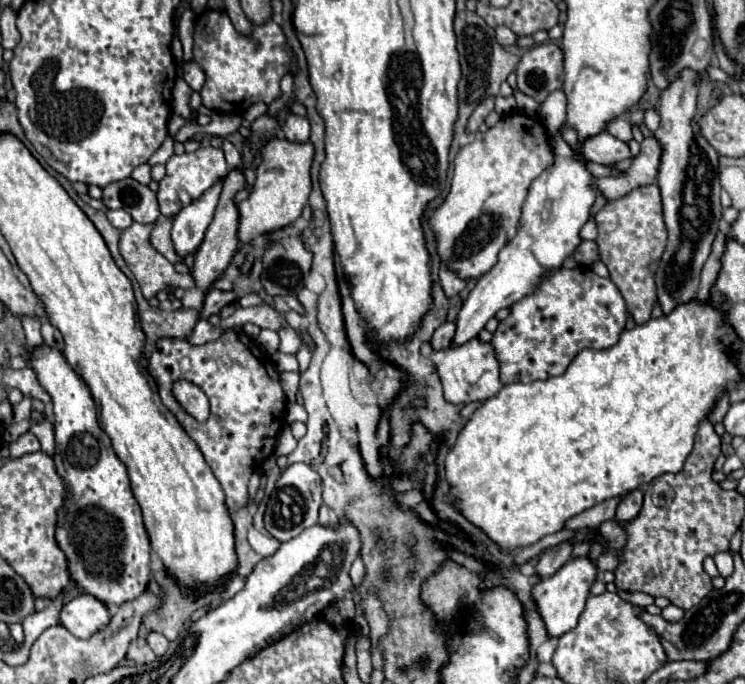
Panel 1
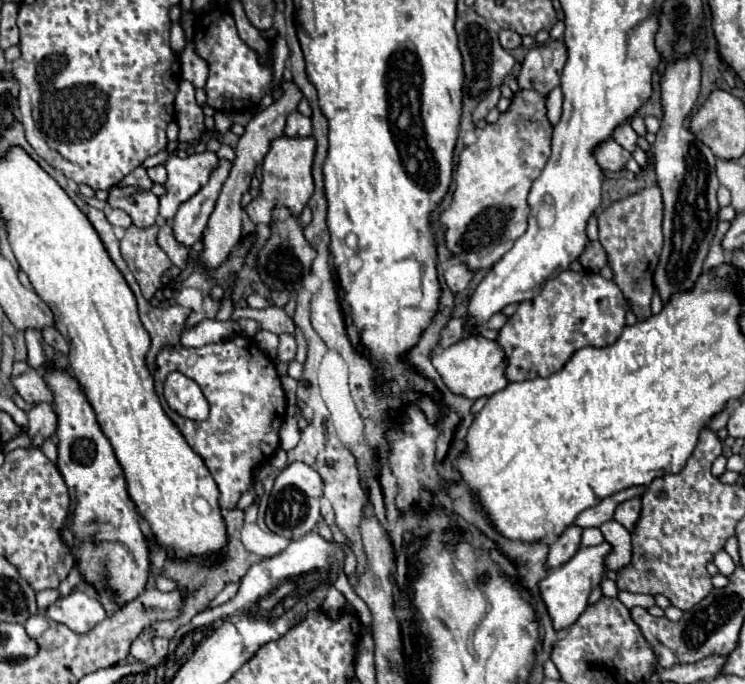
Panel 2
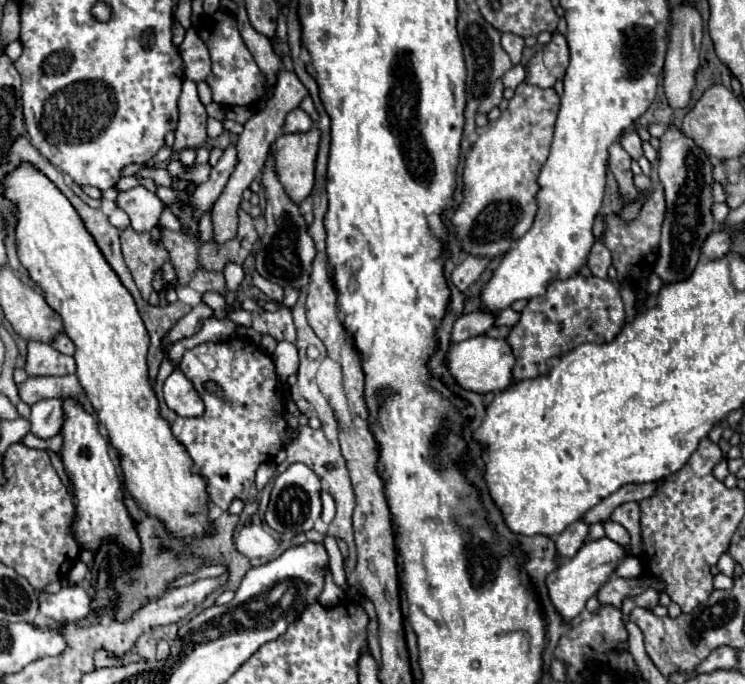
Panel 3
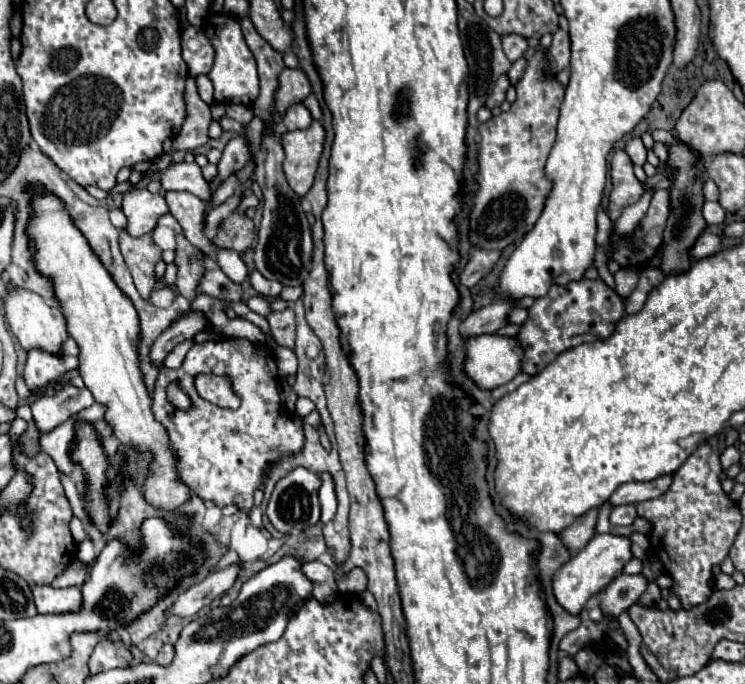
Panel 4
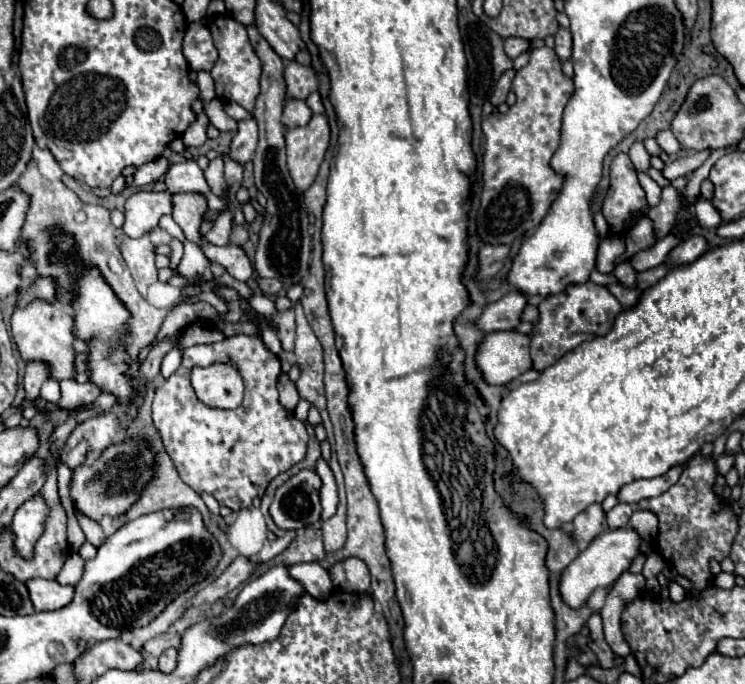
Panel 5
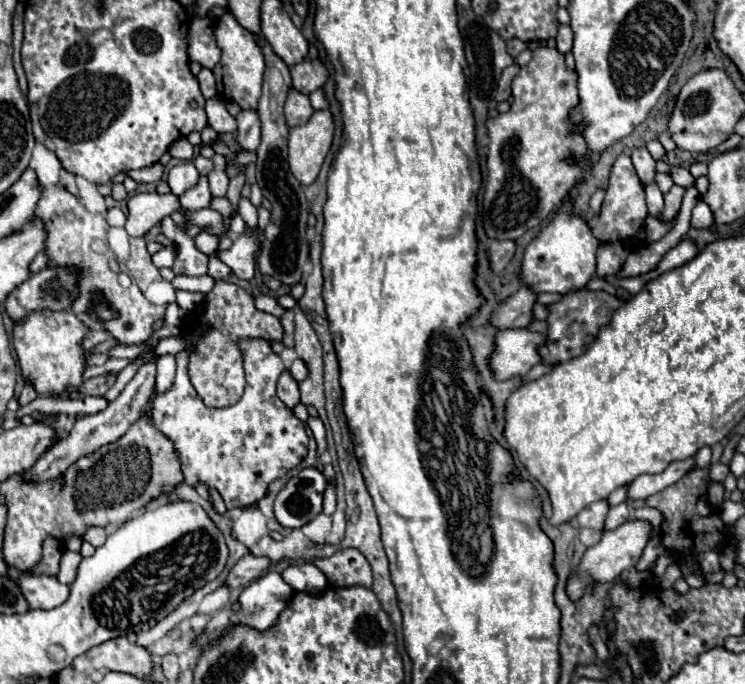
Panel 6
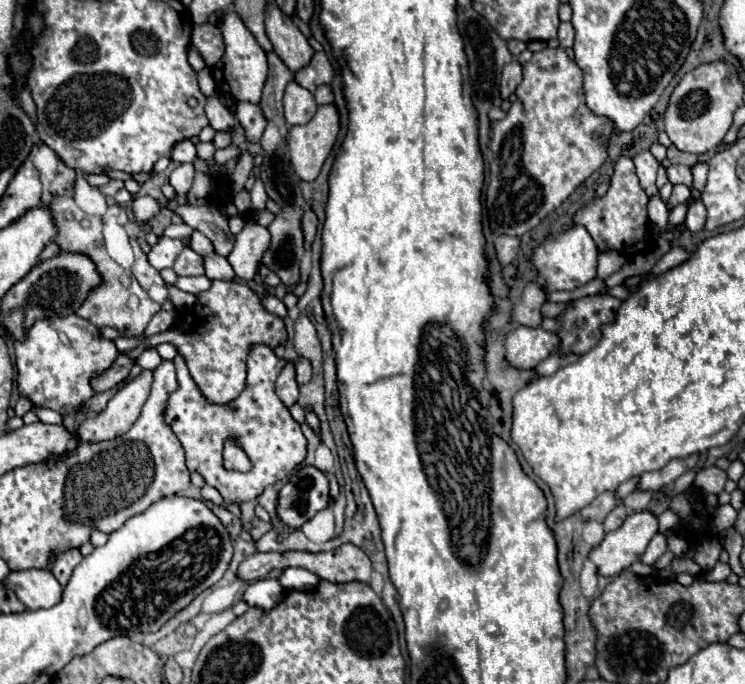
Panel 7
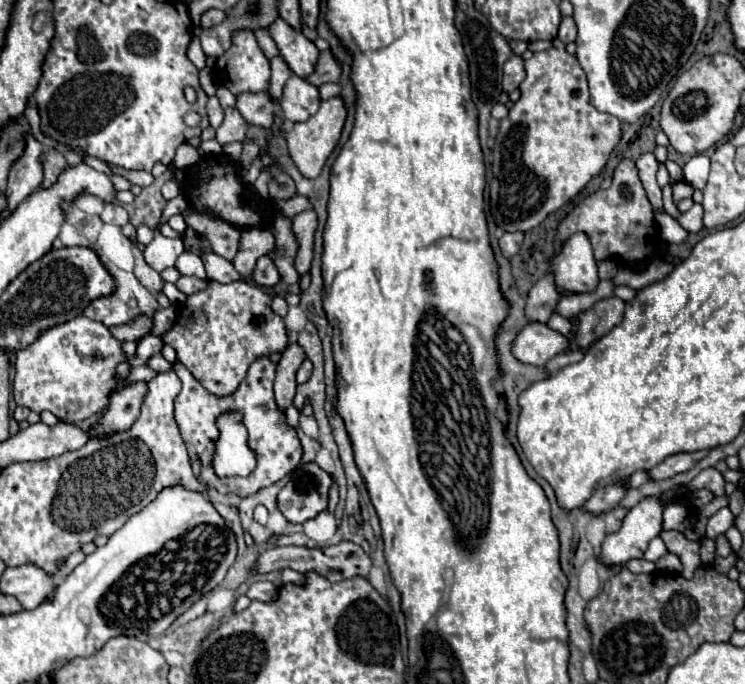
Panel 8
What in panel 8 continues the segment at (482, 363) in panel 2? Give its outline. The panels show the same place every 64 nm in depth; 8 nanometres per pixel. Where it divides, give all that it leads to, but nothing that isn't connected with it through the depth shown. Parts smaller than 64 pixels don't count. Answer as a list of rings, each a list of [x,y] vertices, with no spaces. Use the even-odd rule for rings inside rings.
[[[526,324],[512,342],[516,360],[532,366],[544,366],[550,358],[568,348],[568,338],[550,330],[546,324]]]

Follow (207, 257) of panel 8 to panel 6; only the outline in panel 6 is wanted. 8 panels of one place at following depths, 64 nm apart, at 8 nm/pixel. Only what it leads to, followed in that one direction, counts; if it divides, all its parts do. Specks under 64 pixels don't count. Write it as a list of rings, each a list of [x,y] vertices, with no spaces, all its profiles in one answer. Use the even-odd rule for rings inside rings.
[[[210,256],[208,274],[210,274],[214,280],[224,280],[224,278],[230,274],[230,268],[228,268],[224,262],[220,262],[216,256]]]

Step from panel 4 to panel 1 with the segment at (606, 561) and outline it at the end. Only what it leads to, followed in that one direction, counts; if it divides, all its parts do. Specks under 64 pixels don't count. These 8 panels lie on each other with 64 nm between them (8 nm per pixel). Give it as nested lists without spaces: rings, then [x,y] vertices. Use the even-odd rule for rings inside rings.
[[[584,556],[584,558],[568,560],[556,574],[540,580],[534,586],[532,600],[536,604],[540,618],[544,620],[544,626],[546,626],[546,632],[550,638],[560,638],[564,632],[570,632],[578,624],[578,618],[580,618],[586,598],[590,594],[588,590],[596,580],[596,572],[598,572],[596,564],[588,556]]]

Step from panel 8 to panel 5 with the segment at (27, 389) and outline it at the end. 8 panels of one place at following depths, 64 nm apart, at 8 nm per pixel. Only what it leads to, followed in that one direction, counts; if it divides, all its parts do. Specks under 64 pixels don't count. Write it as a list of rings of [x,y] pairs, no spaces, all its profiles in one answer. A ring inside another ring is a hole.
[[[58,288],[57,300],[54,303],[44,302],[44,300],[32,300],[28,302],[28,306],[24,308],[14,308],[12,318],[10,318],[10,326],[12,326],[12,336],[14,342],[22,354],[24,360],[44,360],[50,364],[52,368],[52,378],[64,380],[64,378],[74,378],[74,350],[72,350],[72,342],[74,342],[74,334],[72,334],[72,310],[71,302],[66,304],[68,296],[60,296],[60,288]]]

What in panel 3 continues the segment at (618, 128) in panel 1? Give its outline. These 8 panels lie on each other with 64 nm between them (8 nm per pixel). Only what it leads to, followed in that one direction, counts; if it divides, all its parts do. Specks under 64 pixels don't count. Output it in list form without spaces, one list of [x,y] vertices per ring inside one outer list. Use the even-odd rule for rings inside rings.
[[[628,130],[628,132],[624,132],[624,136],[620,136],[620,146],[634,158],[634,160],[638,160],[640,156],[642,156],[642,140],[640,140],[640,136],[634,132],[634,130]]]

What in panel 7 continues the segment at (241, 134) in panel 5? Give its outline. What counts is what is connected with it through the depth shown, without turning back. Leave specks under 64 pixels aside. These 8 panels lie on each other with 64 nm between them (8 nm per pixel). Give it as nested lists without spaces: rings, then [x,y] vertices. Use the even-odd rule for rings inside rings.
[[[238,102],[236,108],[236,118],[238,124],[244,128],[244,136],[248,142],[258,142],[264,128],[266,128],[266,118],[262,114],[260,104],[248,104],[248,102]]]

